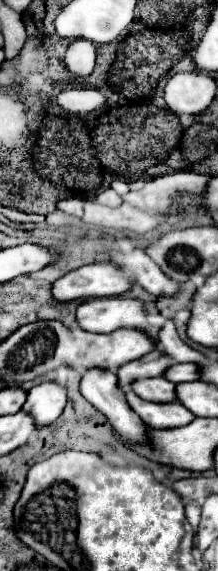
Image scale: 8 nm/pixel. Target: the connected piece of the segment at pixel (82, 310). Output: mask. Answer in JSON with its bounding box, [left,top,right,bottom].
[77,298,159,344]

